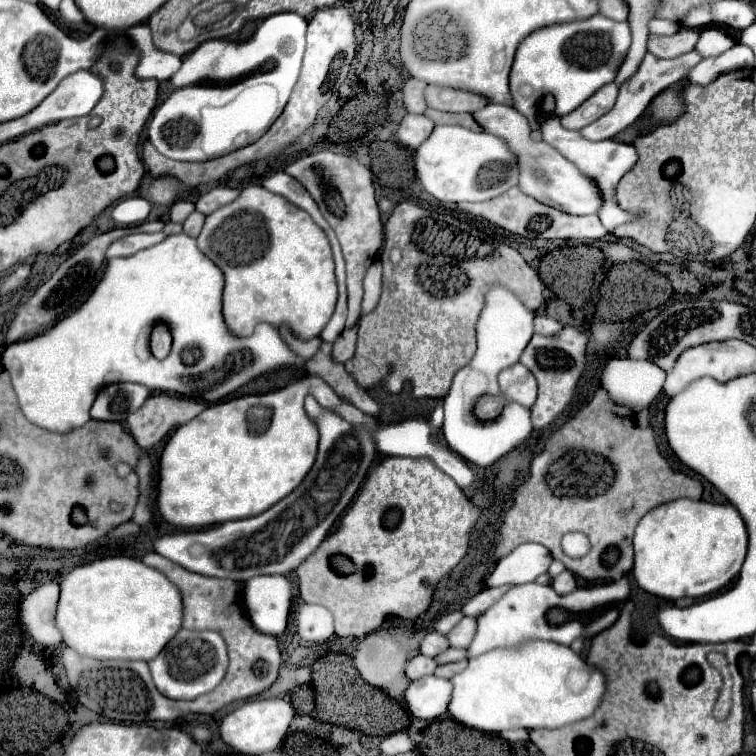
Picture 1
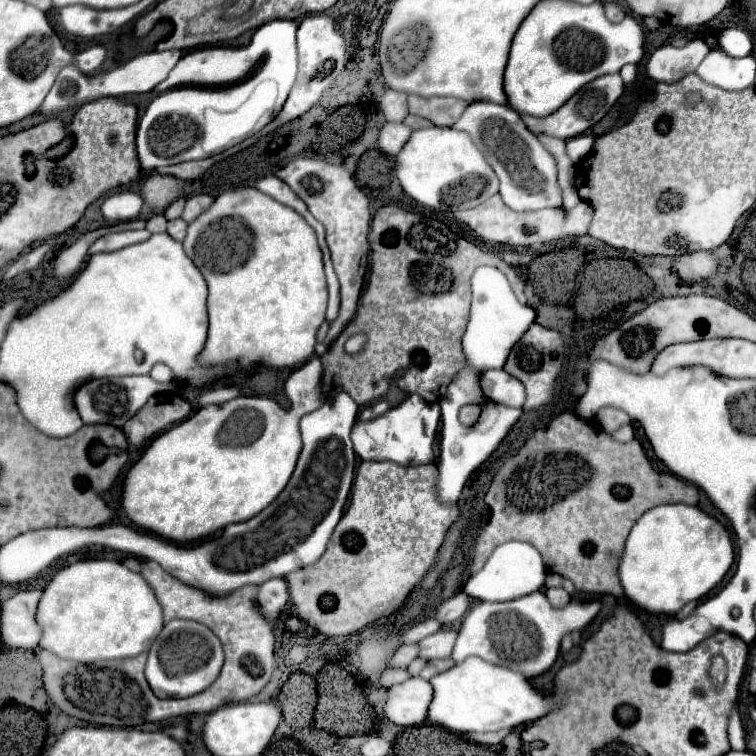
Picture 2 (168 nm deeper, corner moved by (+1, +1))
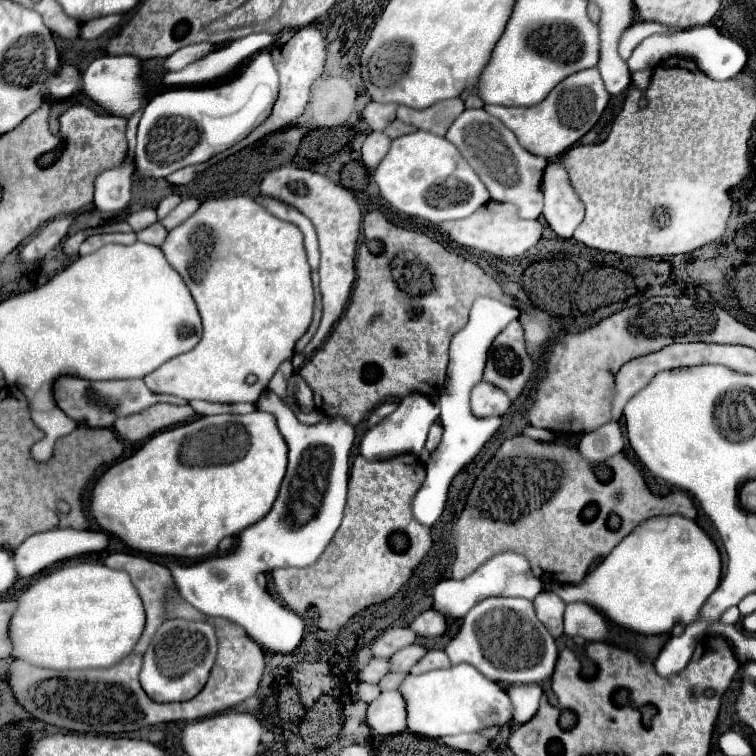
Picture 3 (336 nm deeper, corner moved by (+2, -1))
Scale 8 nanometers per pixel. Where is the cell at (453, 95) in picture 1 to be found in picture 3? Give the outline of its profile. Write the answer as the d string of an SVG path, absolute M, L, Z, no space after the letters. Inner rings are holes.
M449 98L441 100L425 110L413 110L407 106L399 106L397 118L403 120L405 124L413 124L419 130L433 132L437 136L445 136L453 120L465 110L465 104L461 98Z

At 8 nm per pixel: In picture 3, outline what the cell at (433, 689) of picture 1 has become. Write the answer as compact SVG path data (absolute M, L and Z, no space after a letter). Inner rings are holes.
M387 690L369 704L367 724L377 734L399 734L407 730L407 702L399 690Z

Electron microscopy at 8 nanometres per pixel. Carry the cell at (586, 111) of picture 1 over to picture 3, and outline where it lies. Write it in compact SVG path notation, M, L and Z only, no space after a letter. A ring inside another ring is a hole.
M589 68L563 80L547 96L547 100L543 100L543 104L537 104L535 108L507 108L507 106L487 104L485 110L491 112L495 118L499 118L503 124L507 124L507 128L515 132L523 148L527 148L531 154L555 158L565 150L569 150L581 136L585 136L595 126L609 98L611 96L603 84L603 78L599 76L599 70Z

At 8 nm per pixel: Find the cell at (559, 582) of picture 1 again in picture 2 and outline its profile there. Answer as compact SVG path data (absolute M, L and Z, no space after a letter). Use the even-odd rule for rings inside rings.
M548 588L544 594L548 596L548 600L552 602L554 608L564 608L570 602L570 596L564 588Z

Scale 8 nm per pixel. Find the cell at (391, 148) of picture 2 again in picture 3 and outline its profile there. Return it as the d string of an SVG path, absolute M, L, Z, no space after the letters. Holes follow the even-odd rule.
M371 132L367 136L367 140L365 140L363 148L361 148L361 154L363 154L363 164L367 166L369 172L373 172L379 166L379 162L383 160L383 156L391 148L391 142L393 140L383 132Z

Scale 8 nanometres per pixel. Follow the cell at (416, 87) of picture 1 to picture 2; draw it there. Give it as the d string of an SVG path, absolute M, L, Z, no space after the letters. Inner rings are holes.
M386 90L384 96L378 100L378 106L386 118L386 122L402 122L408 116L408 104L406 94L396 90Z

